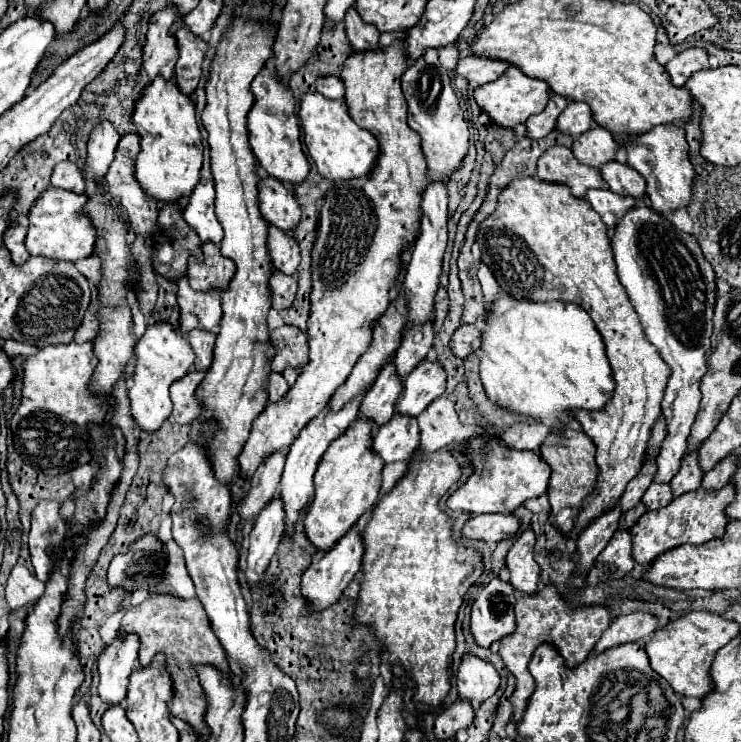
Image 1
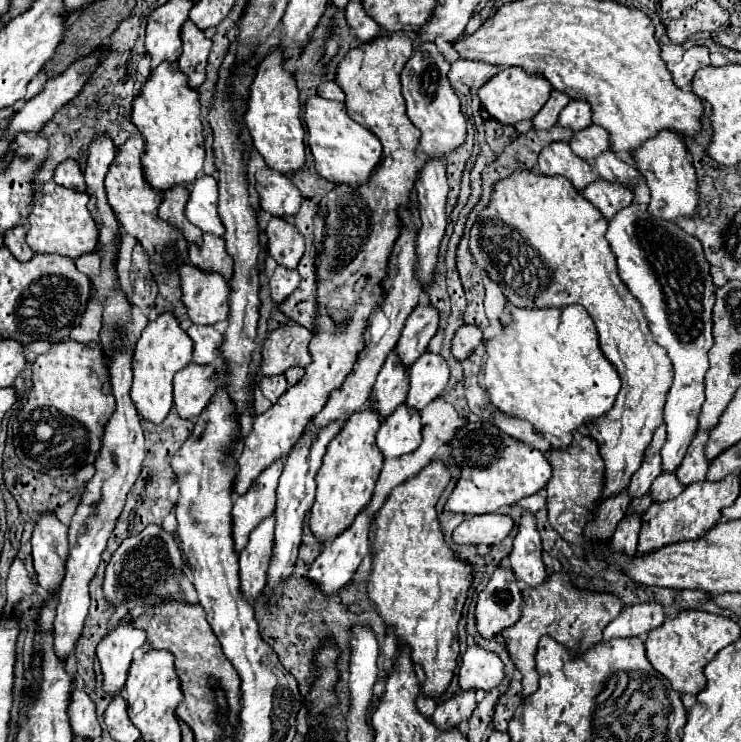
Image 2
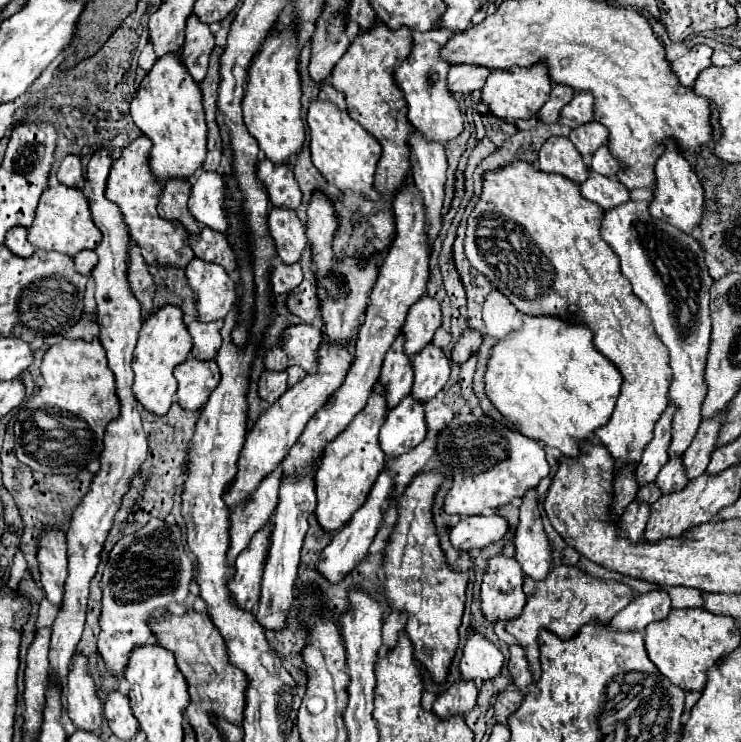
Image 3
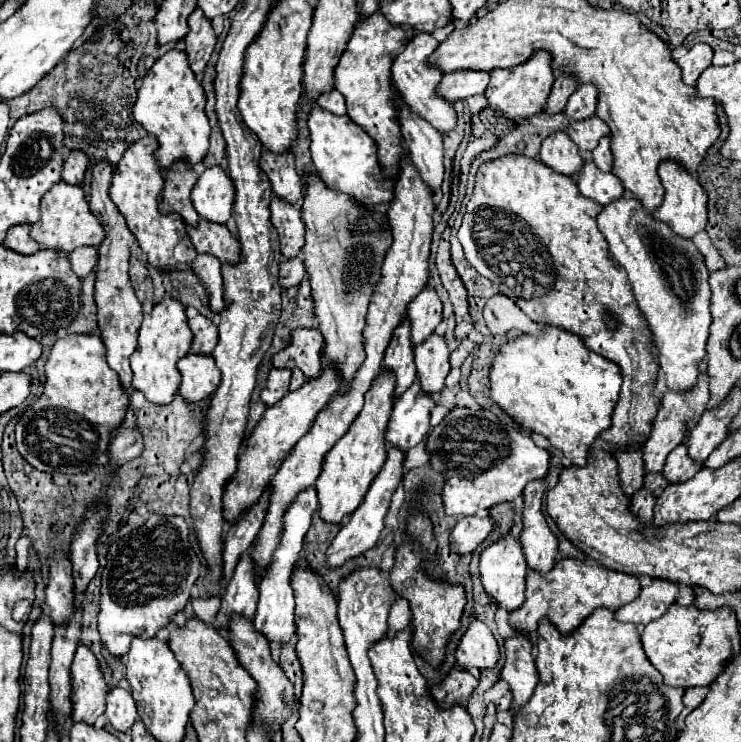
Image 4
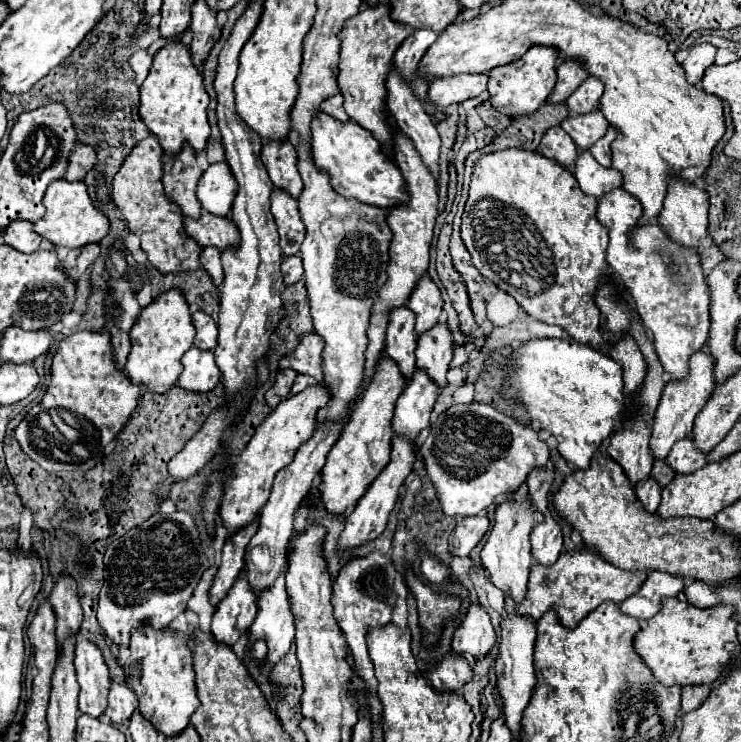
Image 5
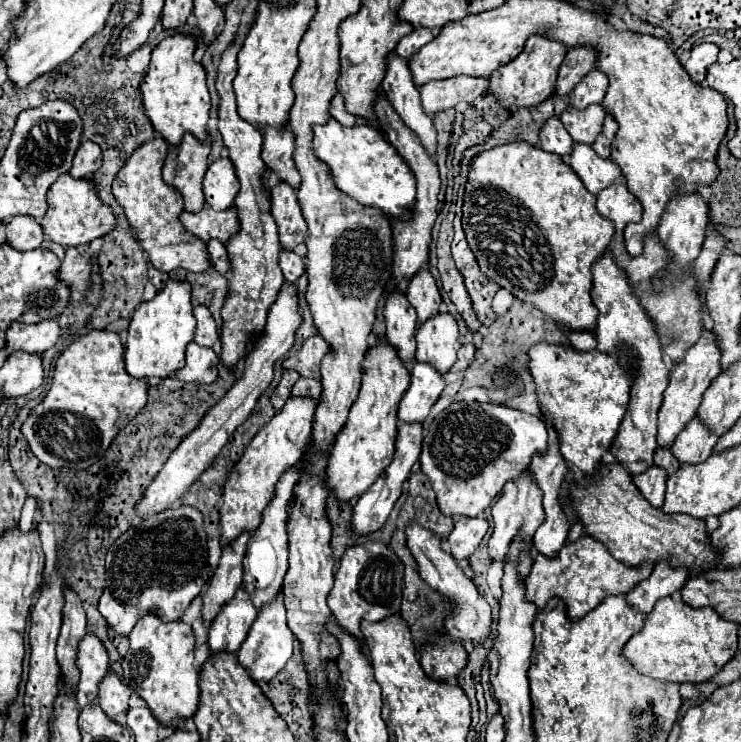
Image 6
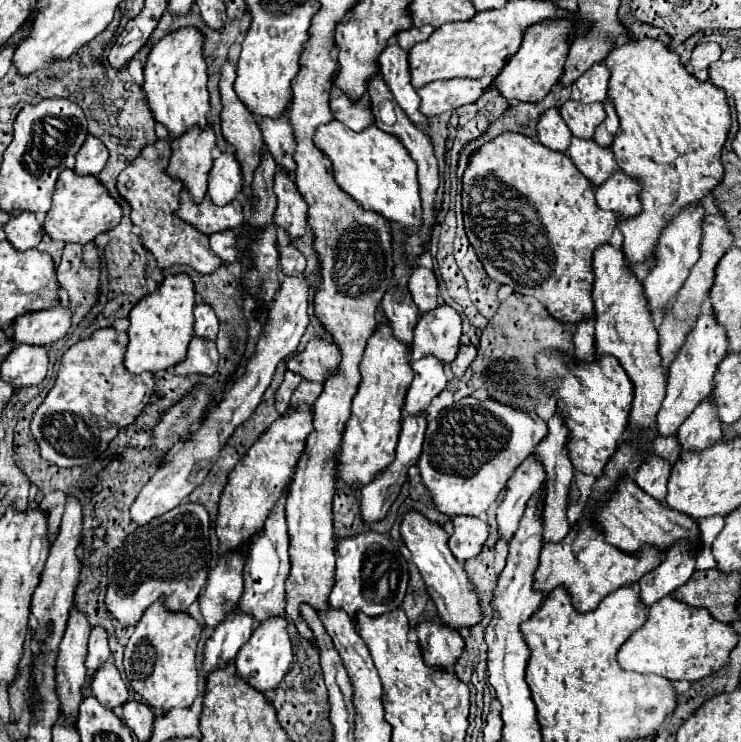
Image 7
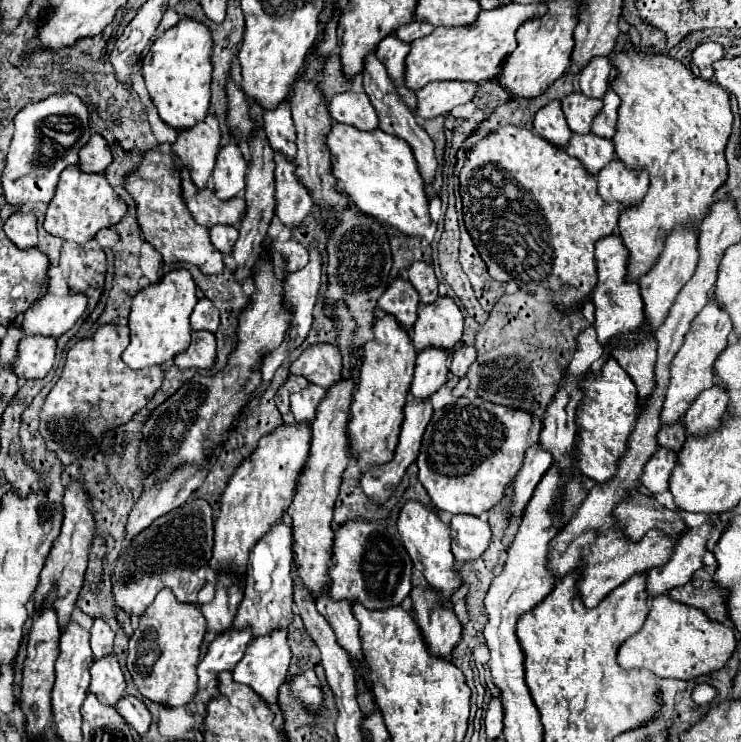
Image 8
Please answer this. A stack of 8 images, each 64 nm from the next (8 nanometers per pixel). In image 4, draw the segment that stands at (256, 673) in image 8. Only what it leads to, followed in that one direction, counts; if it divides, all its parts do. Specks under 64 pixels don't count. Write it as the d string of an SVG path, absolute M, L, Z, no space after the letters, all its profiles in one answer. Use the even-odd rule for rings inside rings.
M308 486L302 492L298 492L298 496L292 500L292 504L286 508L284 516L282 516L282 536L280 536L280 544L272 554L272 560L266 568L266 574L260 578L258 590L260 590L260 600L258 600L258 610L254 616L254 626L272 642L278 644L286 644L286 640L290 640L290 636L296 632L294 626L294 592L290 586L290 578L294 574L294 568L298 564L298 556L302 552L304 546L304 536L310 528L310 518L314 514L314 510L318 508L318 498L316 498L316 488Z

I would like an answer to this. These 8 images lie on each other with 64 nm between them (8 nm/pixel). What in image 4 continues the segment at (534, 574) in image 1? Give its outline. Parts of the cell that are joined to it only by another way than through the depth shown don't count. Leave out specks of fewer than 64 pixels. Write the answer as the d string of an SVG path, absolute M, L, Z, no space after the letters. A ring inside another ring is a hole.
M534 480L524 488L524 508L522 508L522 532L520 546L528 568L536 572L550 572L558 558L558 540L550 532L544 512L544 480Z

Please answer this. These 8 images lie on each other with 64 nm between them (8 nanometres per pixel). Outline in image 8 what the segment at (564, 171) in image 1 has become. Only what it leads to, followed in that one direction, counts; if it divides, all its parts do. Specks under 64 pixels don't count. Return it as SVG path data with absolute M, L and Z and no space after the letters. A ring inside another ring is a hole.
M550 102L546 108L540 108L534 118L534 134L548 140L558 148L566 148L572 132L566 128L566 118L562 116L560 102Z

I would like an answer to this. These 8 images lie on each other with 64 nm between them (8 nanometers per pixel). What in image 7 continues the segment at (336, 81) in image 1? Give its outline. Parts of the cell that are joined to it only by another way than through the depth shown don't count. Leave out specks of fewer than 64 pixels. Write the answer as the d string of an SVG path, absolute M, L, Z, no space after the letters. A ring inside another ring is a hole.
M342 94L330 100L330 110L336 120L316 128L314 144L322 154L330 158L334 180L338 182L338 186L344 192L348 192L356 202L360 202L362 208L374 210L384 218L388 218L390 222L398 222L400 226L416 228L422 222L420 212L422 206L418 200L418 180L414 160L406 156L406 150L402 148L402 144L398 144L398 140L386 136L386 132L382 132L372 124L374 120L372 110L362 100L352 102L348 96Z

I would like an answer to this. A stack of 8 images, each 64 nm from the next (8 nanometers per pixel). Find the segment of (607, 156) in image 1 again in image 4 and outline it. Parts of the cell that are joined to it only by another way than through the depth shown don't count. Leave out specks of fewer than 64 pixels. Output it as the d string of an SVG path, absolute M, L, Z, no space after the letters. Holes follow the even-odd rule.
M596 116L588 118L588 120L578 120L578 124L570 124L566 134L570 136L570 140L580 148L580 150L594 150L600 142L600 138L608 136L610 130L606 128L606 124L602 120L598 120Z

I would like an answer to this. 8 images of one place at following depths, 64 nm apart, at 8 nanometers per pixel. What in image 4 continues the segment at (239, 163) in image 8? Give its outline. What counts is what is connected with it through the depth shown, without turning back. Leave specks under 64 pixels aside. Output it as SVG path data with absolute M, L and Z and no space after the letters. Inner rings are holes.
M220 166L206 168L192 188L190 198L200 218L214 224L226 224L232 216L234 184Z

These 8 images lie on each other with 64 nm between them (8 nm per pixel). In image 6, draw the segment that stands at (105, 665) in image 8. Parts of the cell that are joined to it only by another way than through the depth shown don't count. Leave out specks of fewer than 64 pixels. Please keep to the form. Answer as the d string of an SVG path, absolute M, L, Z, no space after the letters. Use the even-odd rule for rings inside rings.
M108 672L106 680L102 680L102 686L100 686L98 704L106 712L108 718L116 720L118 714L126 714L128 712L130 694L132 694L132 690L126 684L122 684L118 680L118 676L114 672Z

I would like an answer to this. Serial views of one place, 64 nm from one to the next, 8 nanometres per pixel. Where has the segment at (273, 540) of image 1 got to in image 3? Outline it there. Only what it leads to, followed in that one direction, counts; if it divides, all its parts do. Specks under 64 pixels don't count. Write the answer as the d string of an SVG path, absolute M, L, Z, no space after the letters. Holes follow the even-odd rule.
M270 522L264 524L250 540L248 548L240 552L236 558L236 576L230 582L230 590L234 602L242 608L254 610L260 600L260 584L262 584L262 568L270 548Z

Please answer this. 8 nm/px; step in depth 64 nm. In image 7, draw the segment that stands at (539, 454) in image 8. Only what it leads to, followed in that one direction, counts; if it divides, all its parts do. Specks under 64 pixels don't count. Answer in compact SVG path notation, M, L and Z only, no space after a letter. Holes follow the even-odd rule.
M532 454L526 458L526 462L522 462L522 466L506 484L506 496L496 510L498 540L512 538L528 500L536 494L542 494L542 484L544 484L542 464L538 464L538 460L534 460Z

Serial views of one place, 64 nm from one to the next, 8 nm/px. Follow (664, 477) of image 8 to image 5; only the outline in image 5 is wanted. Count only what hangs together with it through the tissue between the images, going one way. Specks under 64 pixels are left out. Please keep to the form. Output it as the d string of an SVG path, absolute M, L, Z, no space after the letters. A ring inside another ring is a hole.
M646 478L642 484L638 484L636 498L640 500L640 504L646 512L656 512L658 504L660 504L660 492L662 492L662 488L658 486L658 482L652 478Z

